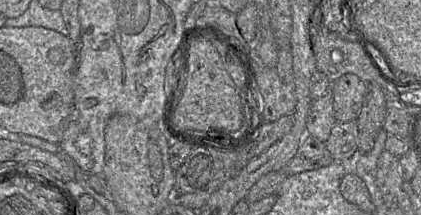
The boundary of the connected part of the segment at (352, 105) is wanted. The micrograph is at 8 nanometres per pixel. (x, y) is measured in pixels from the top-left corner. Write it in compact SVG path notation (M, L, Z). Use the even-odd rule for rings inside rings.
M347 73L331 83L336 122L356 121L366 95L366 83Z

